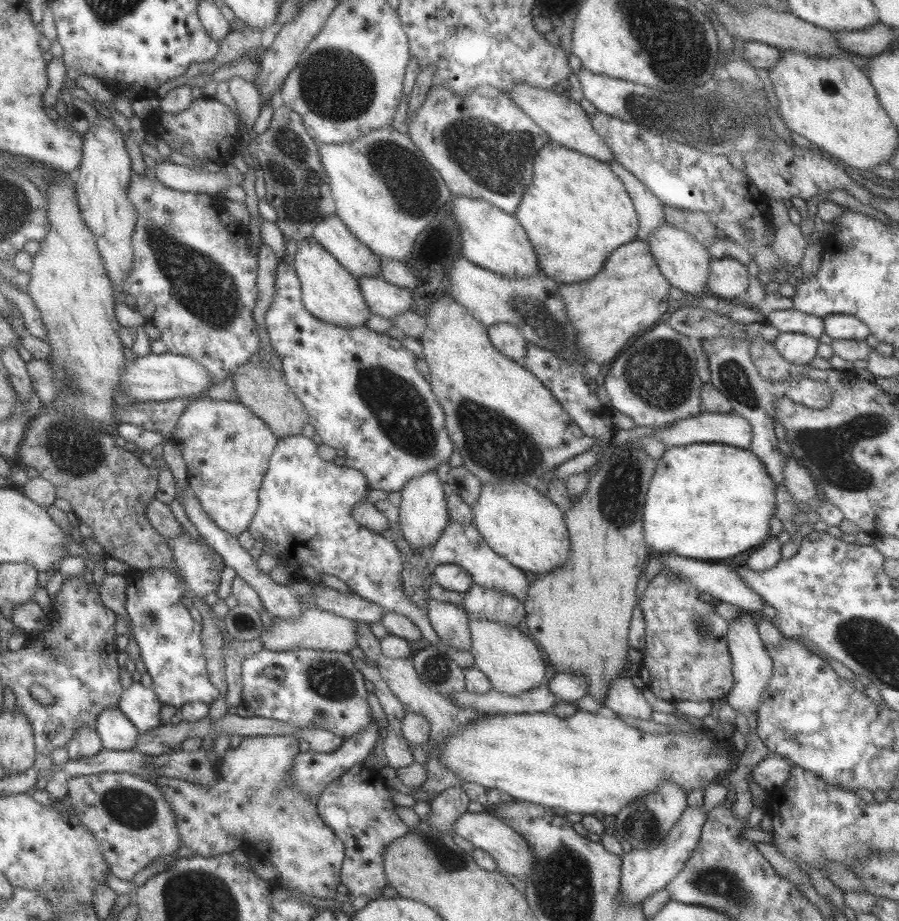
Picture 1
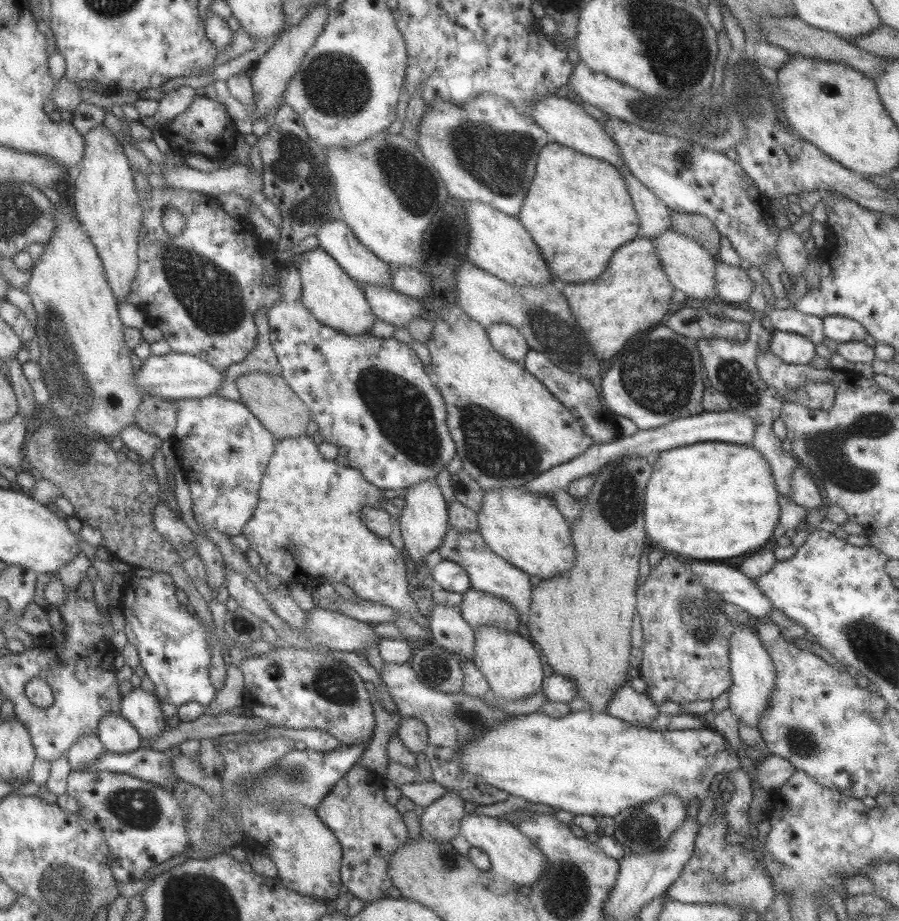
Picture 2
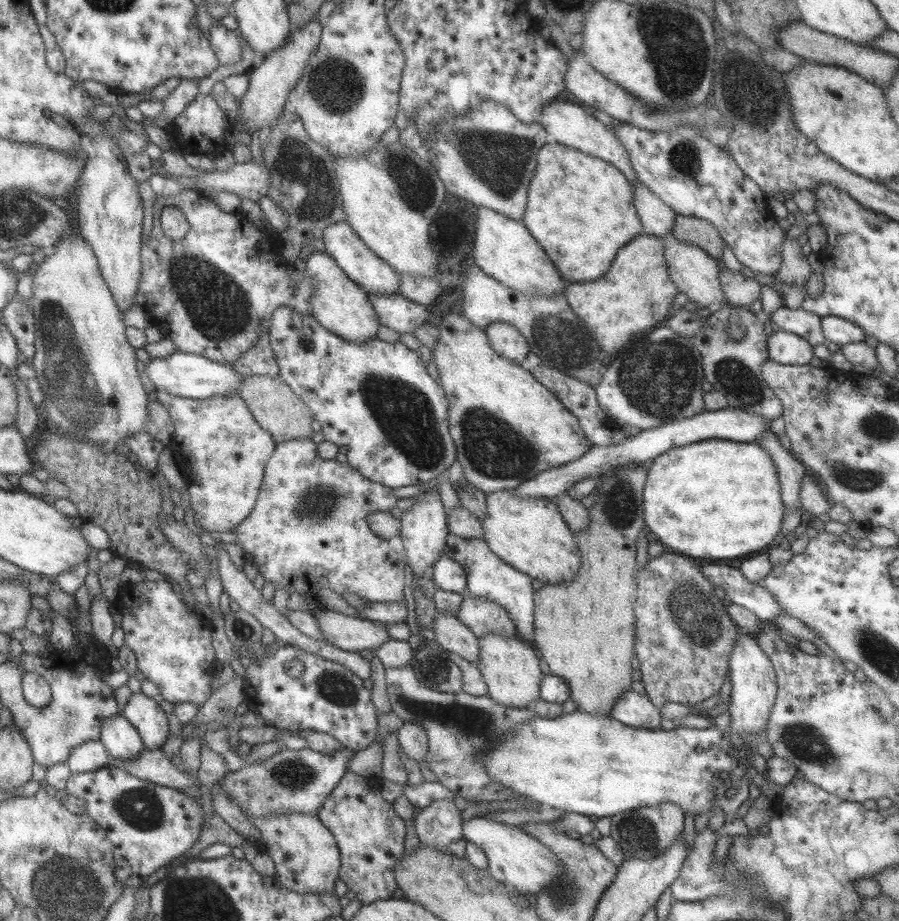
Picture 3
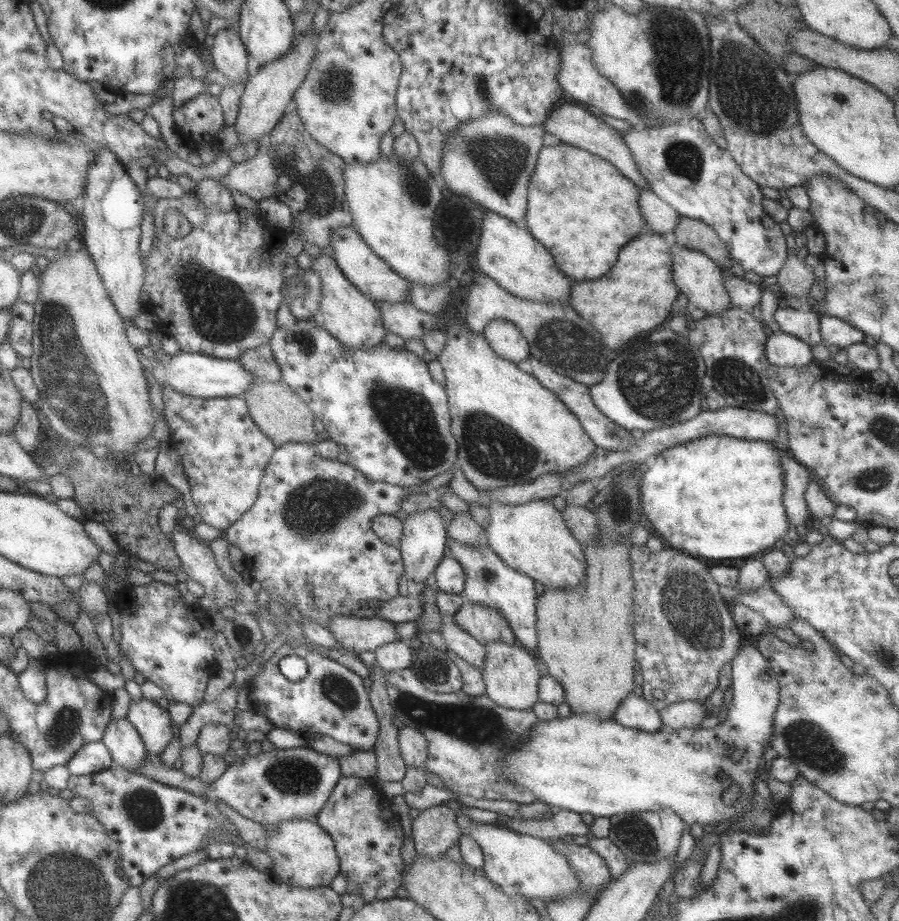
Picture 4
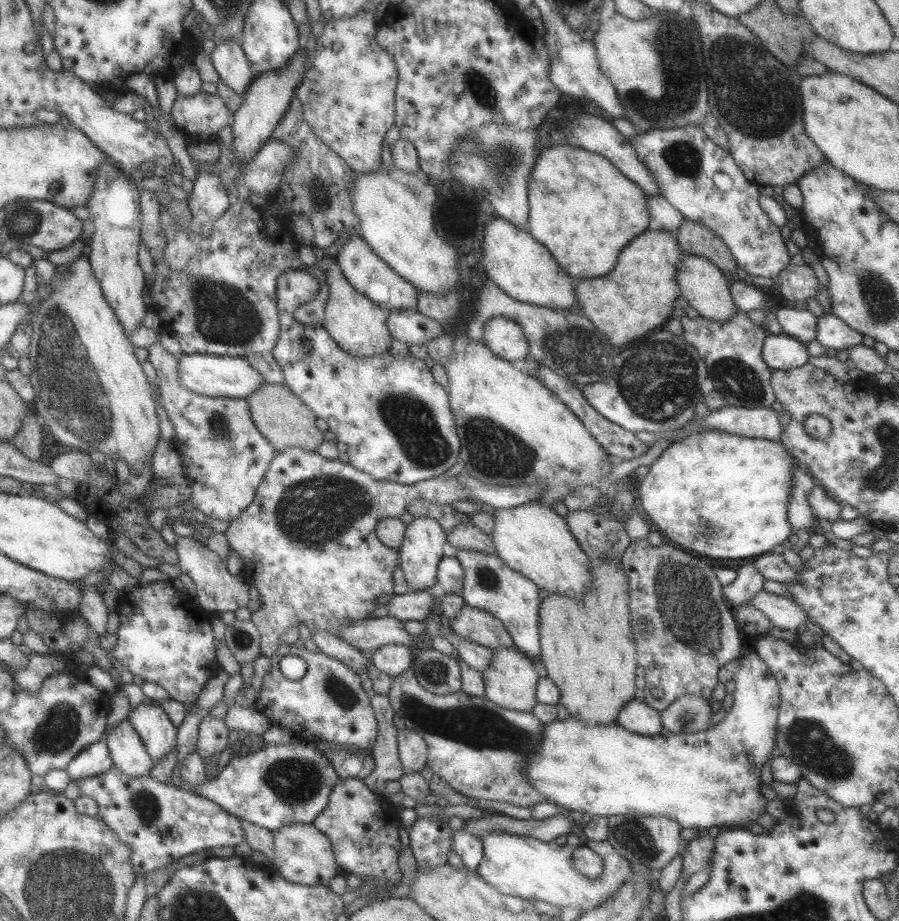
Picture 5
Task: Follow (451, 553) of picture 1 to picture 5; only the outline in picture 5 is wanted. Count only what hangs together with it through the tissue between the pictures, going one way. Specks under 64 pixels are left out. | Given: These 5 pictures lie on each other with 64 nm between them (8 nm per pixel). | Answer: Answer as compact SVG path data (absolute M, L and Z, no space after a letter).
M469 549L451 551L459 561L464 572L461 598L465 605L477 607L491 613L503 623L513 647L537 661L540 656L539 642L539 605L541 598L537 585L509 568L496 554L477 552Z

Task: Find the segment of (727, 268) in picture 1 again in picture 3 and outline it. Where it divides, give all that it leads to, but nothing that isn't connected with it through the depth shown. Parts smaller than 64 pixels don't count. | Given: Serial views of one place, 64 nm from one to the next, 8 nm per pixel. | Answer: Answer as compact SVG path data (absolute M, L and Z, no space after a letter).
M722 266L718 273L718 280L726 306L746 309L760 296L759 284L742 276L740 272L731 272Z

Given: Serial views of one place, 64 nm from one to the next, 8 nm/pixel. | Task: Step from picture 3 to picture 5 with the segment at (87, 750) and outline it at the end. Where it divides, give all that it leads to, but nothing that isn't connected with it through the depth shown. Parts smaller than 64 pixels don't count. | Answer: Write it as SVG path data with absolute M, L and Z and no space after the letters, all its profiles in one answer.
M100 740L83 748L68 763L66 771L71 780L78 780L87 776L98 776L111 767L113 764L106 743Z

